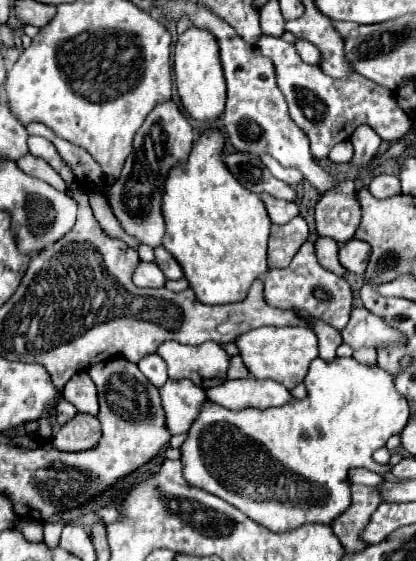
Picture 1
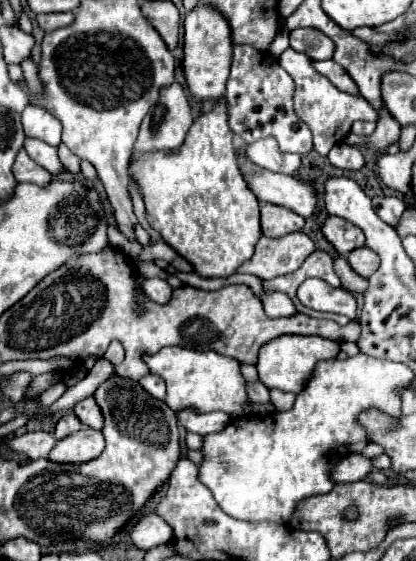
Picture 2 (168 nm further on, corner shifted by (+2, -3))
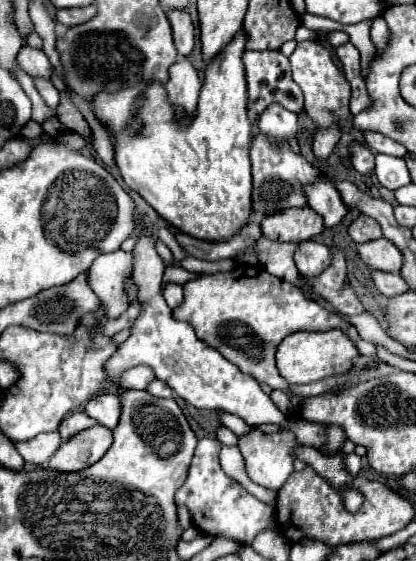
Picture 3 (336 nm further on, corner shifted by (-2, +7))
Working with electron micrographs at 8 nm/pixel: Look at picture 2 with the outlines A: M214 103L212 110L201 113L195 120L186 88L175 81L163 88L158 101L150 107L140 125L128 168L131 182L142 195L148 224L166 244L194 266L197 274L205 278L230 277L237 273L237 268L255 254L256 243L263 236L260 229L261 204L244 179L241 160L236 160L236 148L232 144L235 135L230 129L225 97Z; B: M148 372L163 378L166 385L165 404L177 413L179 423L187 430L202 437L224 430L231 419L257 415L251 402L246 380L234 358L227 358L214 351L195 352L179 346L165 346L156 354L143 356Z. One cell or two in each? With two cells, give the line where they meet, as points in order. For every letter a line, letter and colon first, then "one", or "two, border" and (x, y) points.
A: two, border (194, 119), (183, 141), (176, 150), (154, 150), (133, 153)
B: two, border (176, 412), (186, 408), (191, 408), (197, 413), (221, 410), (230, 419)

